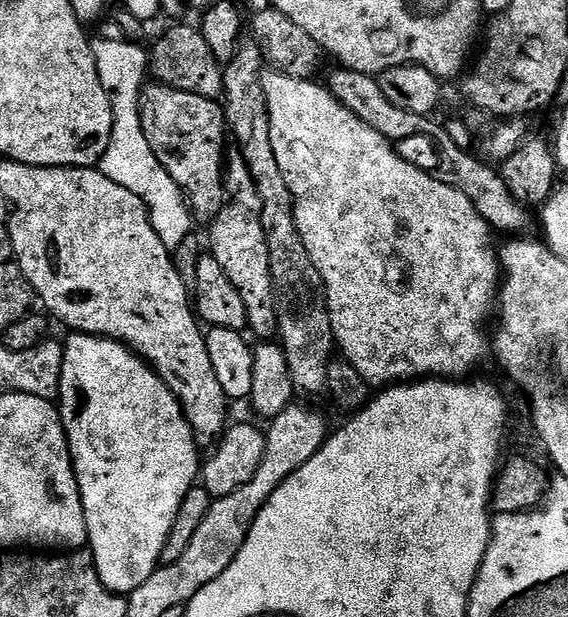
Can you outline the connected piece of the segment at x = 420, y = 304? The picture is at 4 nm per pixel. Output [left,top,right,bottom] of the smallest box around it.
[263,71,501,386]

